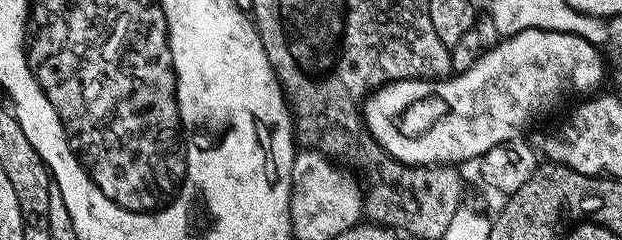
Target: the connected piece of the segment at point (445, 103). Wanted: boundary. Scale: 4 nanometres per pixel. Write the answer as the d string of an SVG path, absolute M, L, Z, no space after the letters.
M524 29L498 42L502 43L496 44L491 51L490 48L483 50L476 65L467 71L451 74L444 79L399 81L379 87L364 103L364 122L370 136L399 163L461 165L465 159L481 159L492 145L519 138L530 115L552 106L561 91L579 91L582 97L586 97L601 88L598 86L602 83L604 55L584 37L559 31Z

